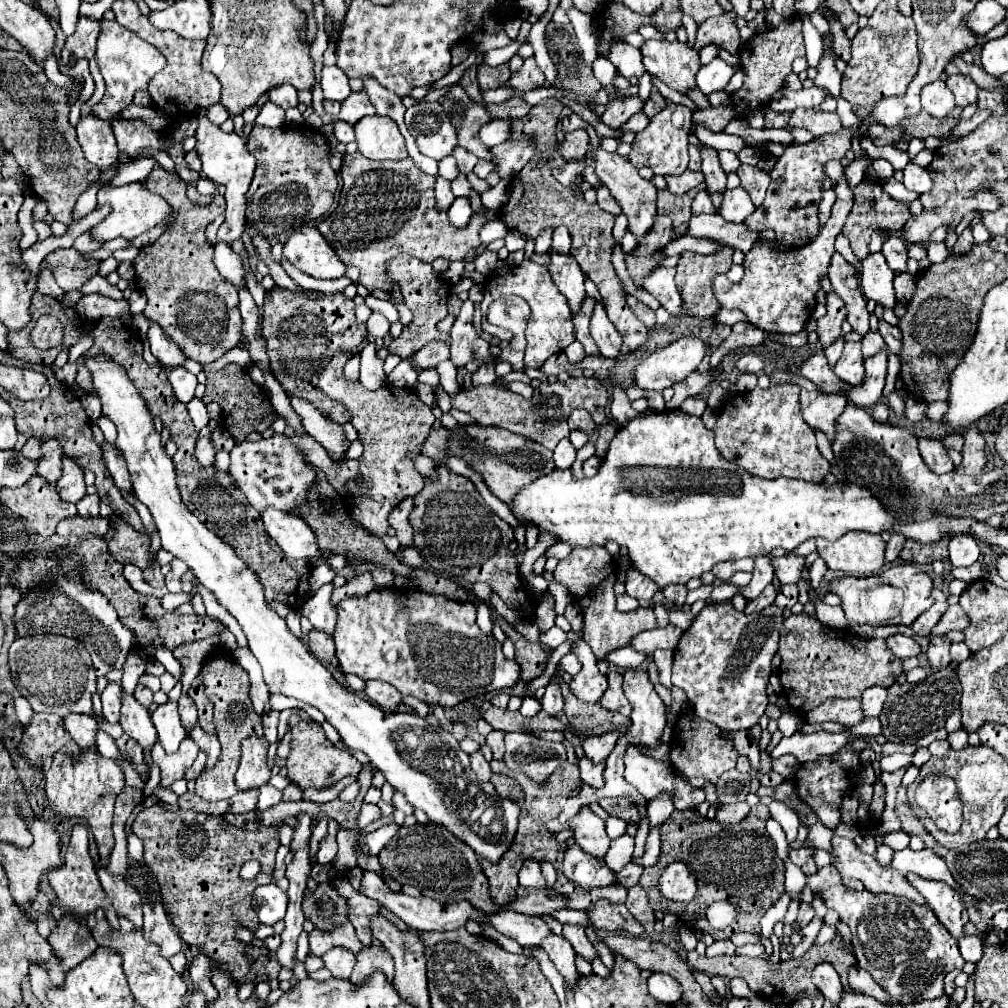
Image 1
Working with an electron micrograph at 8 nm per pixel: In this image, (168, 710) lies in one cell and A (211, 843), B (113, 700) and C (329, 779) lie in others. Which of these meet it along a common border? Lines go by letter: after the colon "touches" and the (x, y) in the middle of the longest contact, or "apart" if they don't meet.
A: apart
B: apart
C: apart

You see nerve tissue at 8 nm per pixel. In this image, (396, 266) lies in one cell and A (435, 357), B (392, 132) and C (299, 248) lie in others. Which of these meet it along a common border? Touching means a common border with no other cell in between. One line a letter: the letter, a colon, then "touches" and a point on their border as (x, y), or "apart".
A: touches (427, 343)
B: apart
C: apart

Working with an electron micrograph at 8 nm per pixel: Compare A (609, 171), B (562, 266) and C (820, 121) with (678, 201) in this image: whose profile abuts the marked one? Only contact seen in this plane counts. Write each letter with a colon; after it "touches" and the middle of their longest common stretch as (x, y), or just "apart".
A: touches (655, 201)
B: apart
C: apart

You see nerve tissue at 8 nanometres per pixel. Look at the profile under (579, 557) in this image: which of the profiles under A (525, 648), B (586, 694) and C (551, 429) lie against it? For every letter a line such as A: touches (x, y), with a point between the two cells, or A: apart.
A: apart
B: touches (591, 648)
C: apart

